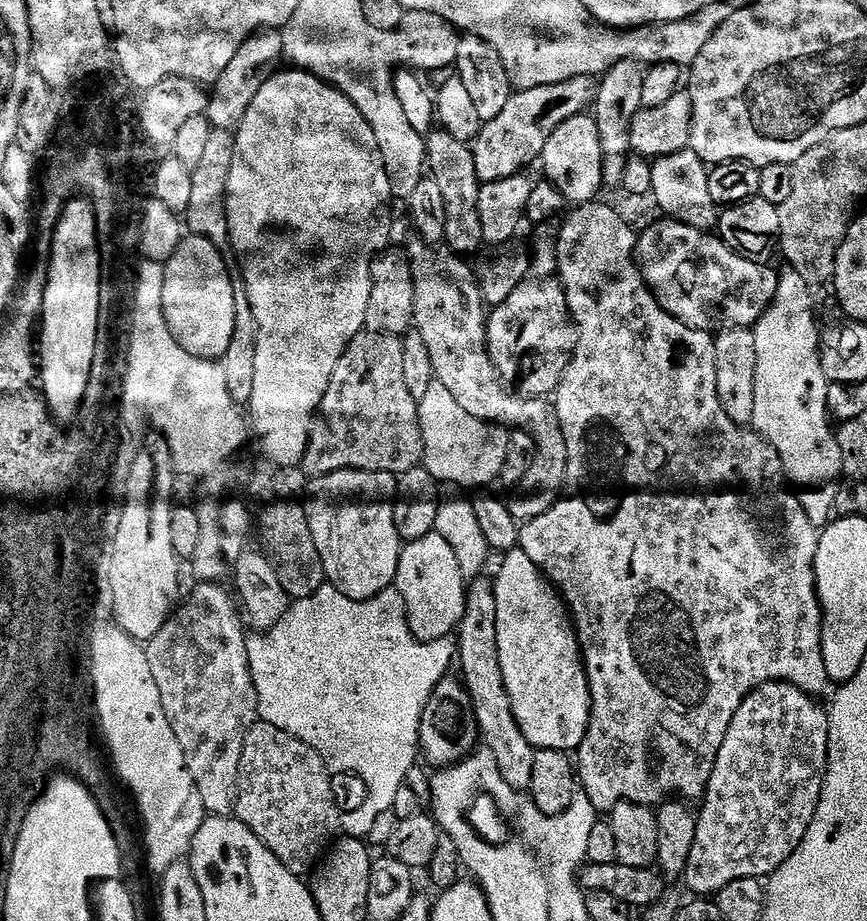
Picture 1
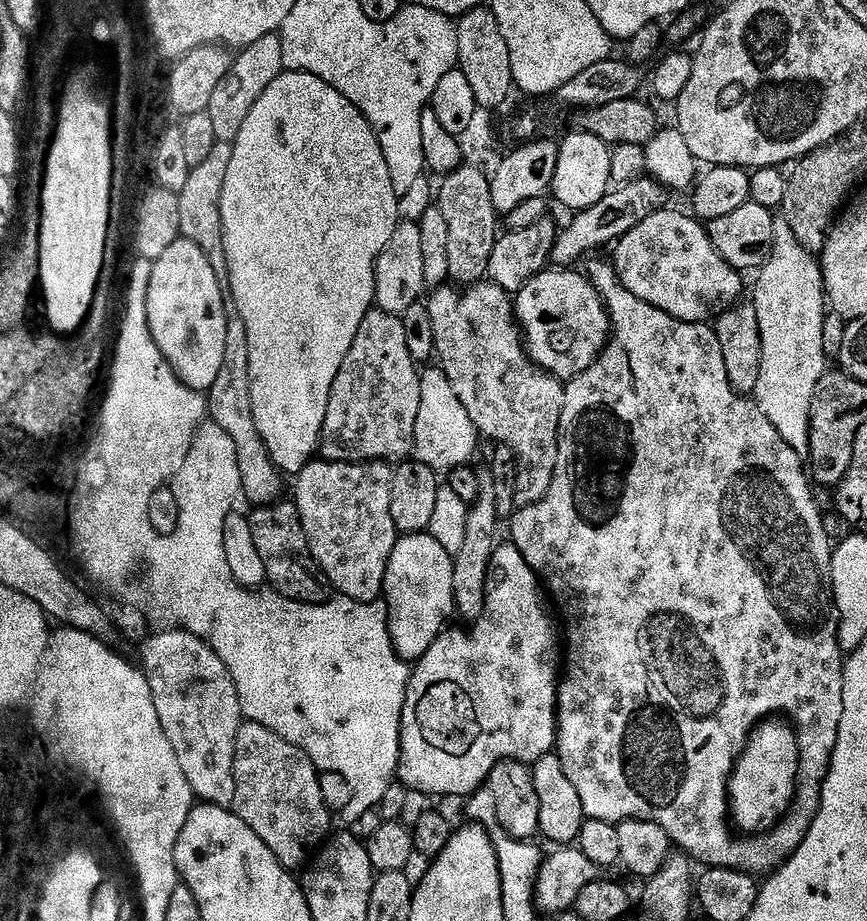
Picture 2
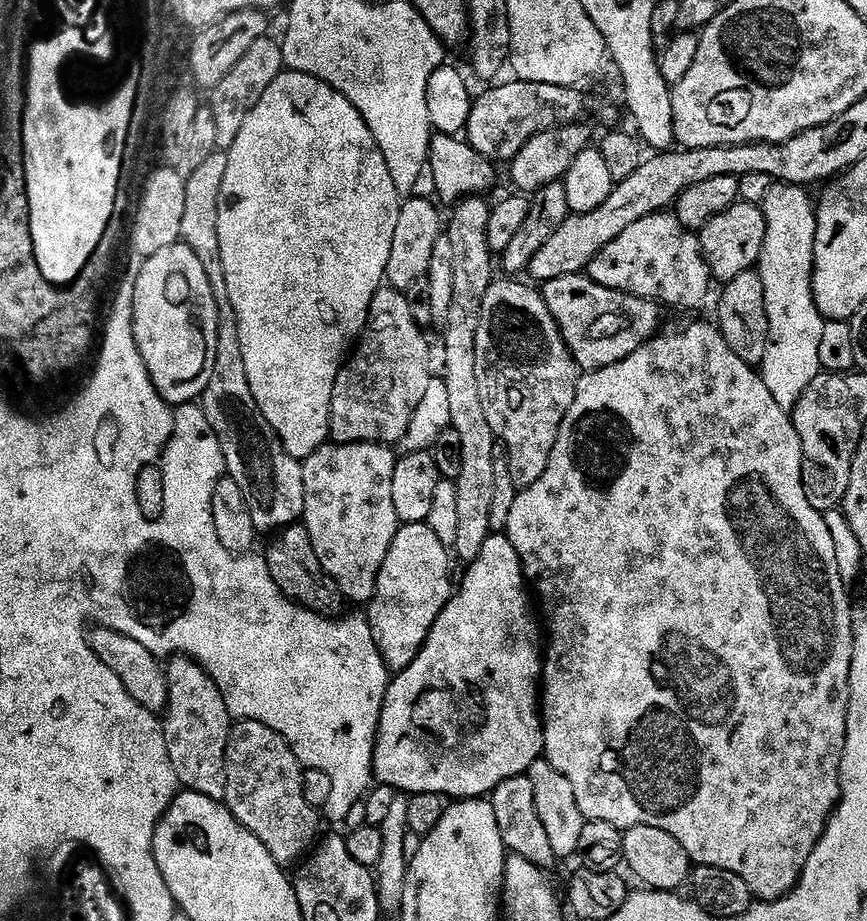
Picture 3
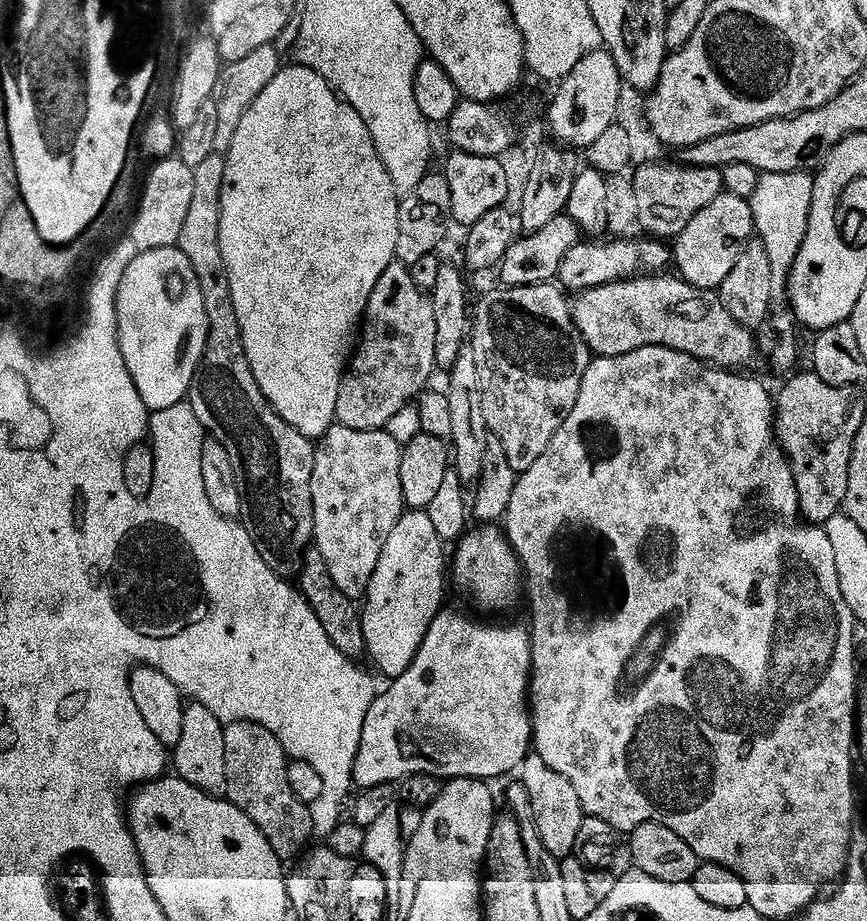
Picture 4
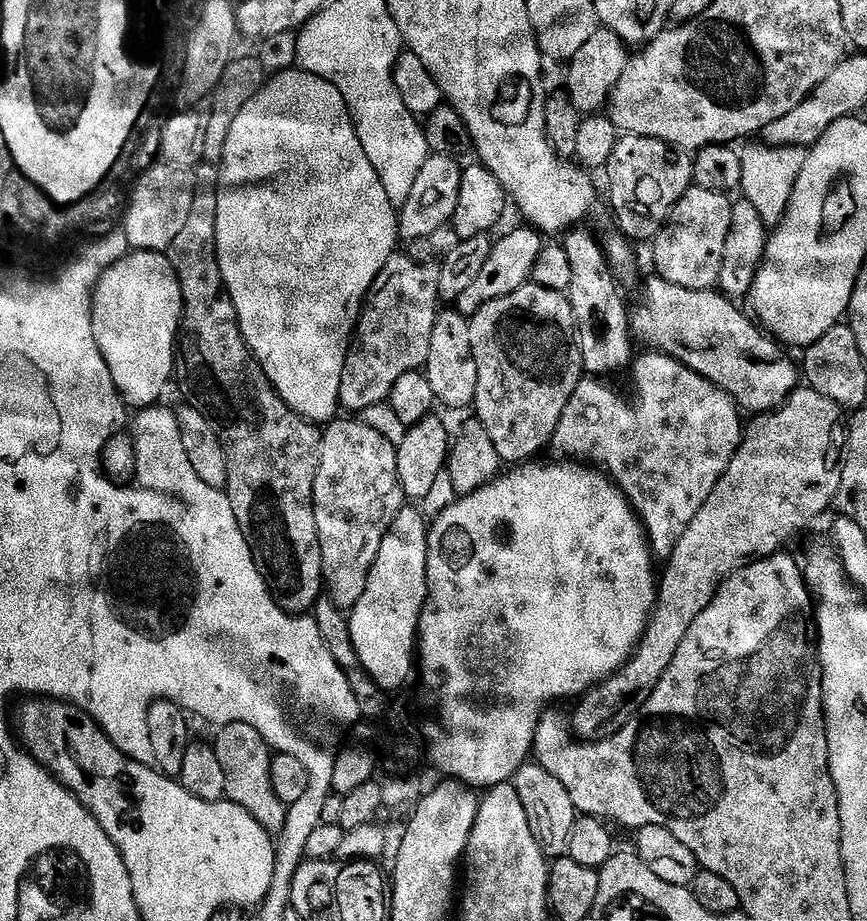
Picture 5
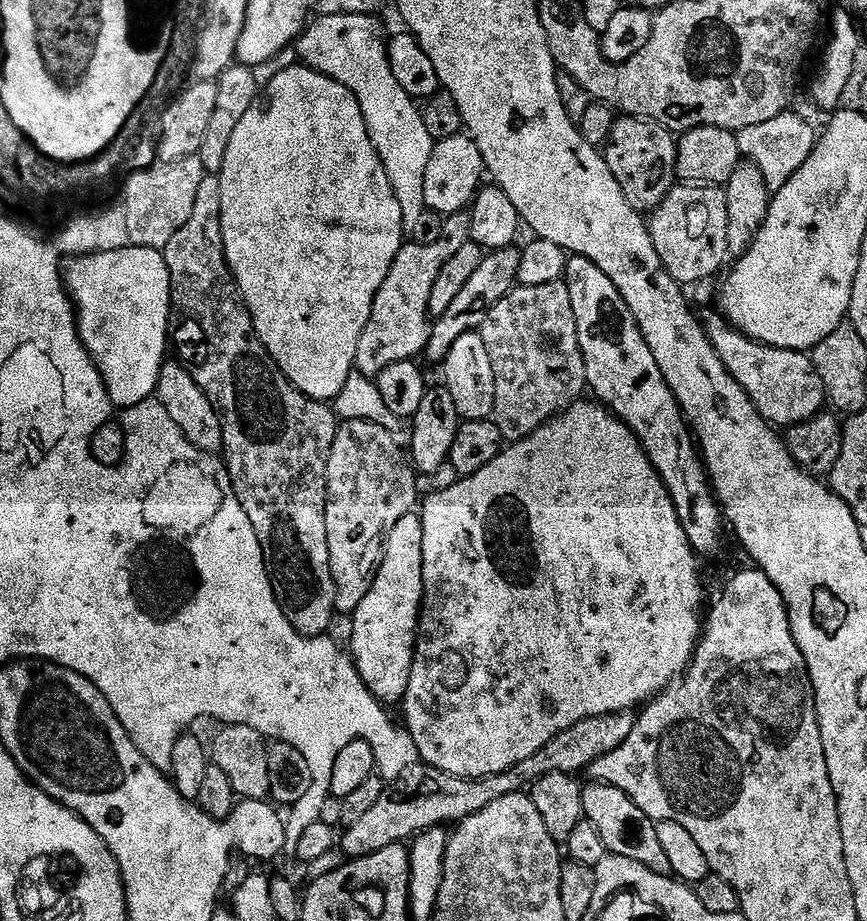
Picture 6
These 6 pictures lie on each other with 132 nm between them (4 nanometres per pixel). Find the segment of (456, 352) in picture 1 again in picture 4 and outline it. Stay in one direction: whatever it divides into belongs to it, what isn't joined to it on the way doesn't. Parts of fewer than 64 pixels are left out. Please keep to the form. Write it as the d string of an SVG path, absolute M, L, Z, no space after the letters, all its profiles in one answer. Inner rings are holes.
M555 283L497 289L475 301L470 346L478 362L486 426L519 474L546 454L550 438L574 410L590 353L576 329L569 297Z

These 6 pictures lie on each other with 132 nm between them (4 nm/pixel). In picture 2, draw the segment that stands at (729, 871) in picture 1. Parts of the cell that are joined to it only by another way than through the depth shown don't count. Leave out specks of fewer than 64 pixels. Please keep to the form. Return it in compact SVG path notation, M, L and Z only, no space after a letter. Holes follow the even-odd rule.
M769 718L757 724L743 752L736 757L736 765L728 780L731 823L744 834L771 832L796 799L799 773L800 747L796 741L795 727L780 718Z

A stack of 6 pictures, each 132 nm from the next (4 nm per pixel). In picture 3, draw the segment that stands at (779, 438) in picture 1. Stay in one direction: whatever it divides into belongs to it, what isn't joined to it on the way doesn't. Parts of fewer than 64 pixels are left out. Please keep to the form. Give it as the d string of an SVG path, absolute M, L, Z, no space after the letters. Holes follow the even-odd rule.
M773 183L763 202L766 218L766 242L760 255L758 271L766 290L766 318L770 322L766 358L762 375L774 402L793 409L806 386L814 382L822 369L818 345L826 323L812 293L816 204L808 197L809 189L799 184Z

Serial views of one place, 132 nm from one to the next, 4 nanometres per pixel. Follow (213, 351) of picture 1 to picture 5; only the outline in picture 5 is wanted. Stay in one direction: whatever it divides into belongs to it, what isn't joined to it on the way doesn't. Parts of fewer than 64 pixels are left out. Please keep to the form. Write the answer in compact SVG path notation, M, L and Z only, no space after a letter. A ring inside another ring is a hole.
M139 250L129 251L127 256L122 257L114 266L110 266L102 278L96 284L96 290L92 293L92 308L94 326L94 338L98 342L98 350L102 350L102 358L106 358L106 366L110 366L110 374L114 378L114 386L120 391L127 405L136 410L150 408L159 405L164 399L164 391L172 380L172 367L176 364L176 335L181 335L182 321L184 319L184 299L182 298L182 286L178 274L174 270L171 259L164 252L142 252Z

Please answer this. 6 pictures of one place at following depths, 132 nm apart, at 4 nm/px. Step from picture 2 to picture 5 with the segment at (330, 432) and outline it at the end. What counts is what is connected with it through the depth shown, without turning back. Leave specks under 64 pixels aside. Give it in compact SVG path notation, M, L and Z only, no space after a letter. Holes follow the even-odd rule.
M407 254L390 257L368 291L360 323L356 325L355 343L344 368L341 409L364 414L360 412L376 408L391 397L394 382L402 374L423 369L430 358L430 342L441 311L440 268L435 263L416 263Z

